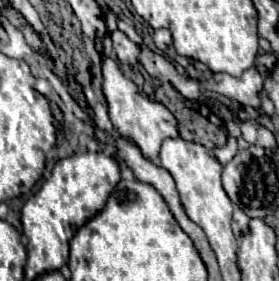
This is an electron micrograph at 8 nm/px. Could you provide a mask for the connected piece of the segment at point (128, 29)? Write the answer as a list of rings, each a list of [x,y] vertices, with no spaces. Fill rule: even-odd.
[[[119,18],[117,27],[136,44],[140,44],[140,46],[146,46],[146,44],[144,44],[144,40],[142,40],[142,38],[137,34],[132,22],[125,22]]]

